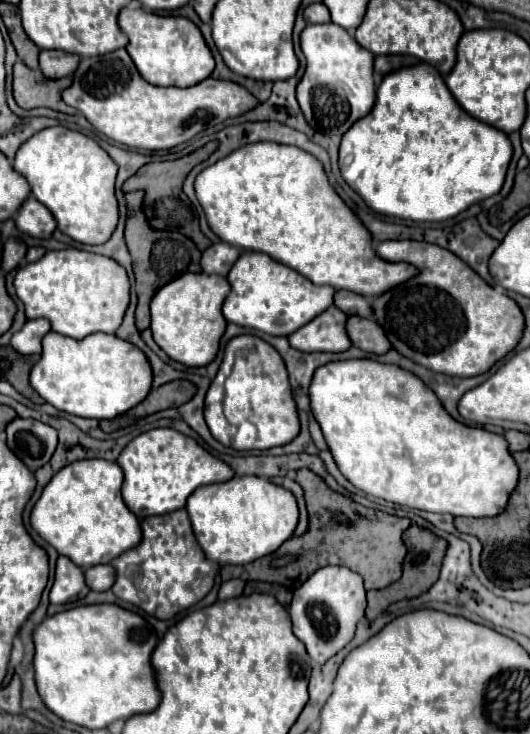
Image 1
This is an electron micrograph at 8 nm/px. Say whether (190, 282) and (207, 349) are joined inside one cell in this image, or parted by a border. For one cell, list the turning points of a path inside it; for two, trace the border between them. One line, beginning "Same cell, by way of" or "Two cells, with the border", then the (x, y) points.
Same cell, by way of (195, 332)

